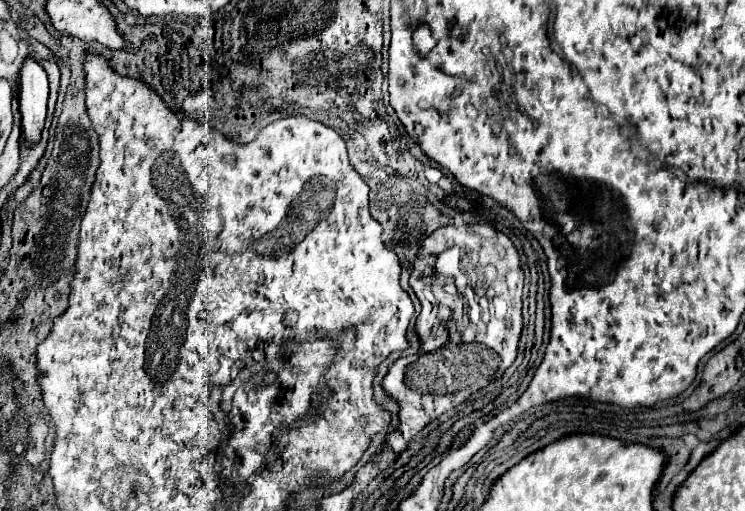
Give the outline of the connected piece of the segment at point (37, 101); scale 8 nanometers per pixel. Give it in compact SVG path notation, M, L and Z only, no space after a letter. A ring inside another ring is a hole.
M26 56L20 68L20 116L22 116L22 136L28 146L36 146L46 120L48 102L48 80L44 68L34 56Z

